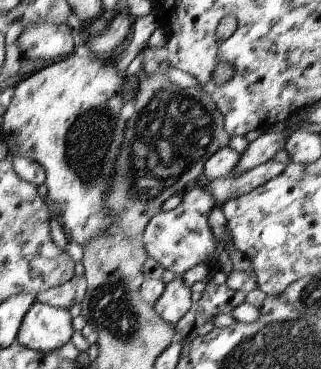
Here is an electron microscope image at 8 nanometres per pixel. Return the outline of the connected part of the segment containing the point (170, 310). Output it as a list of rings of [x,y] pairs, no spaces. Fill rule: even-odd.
[[[176,276],[164,285],[164,291],[152,305],[155,314],[168,325],[174,326],[191,308],[190,289],[182,283],[181,276]]]

